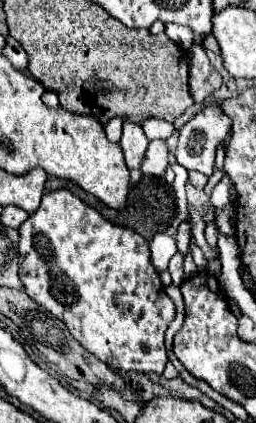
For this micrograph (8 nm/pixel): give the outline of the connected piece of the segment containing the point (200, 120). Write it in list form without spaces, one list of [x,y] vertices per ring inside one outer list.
[[[217,103],[205,107],[179,129],[177,149],[173,153],[175,161],[187,171],[199,171],[211,177],[217,143],[225,139],[229,127],[231,119],[221,113]]]

